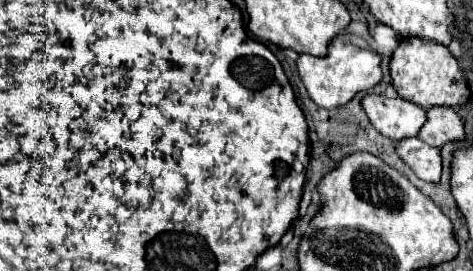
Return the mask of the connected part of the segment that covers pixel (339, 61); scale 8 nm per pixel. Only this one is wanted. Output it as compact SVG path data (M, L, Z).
M343 31L335 39L331 39L325 57L301 53L297 59L297 71L311 99L323 109L335 109L339 105L345 105L355 93L369 91L381 81L383 73L379 63L381 63L379 53L373 47L369 47L367 41Z

